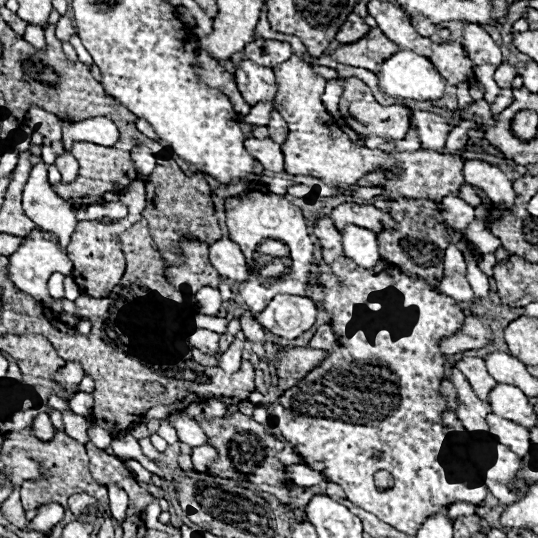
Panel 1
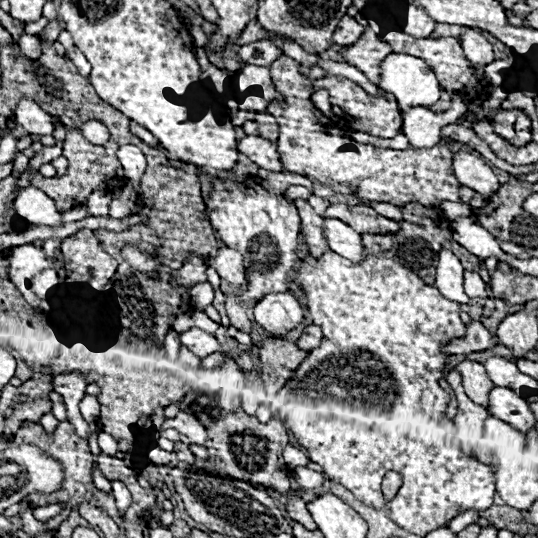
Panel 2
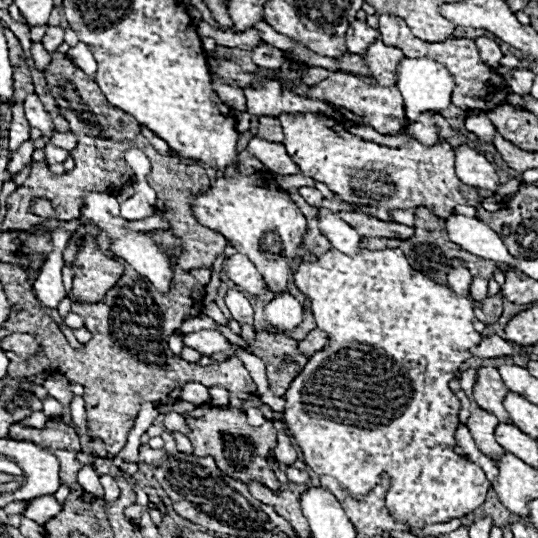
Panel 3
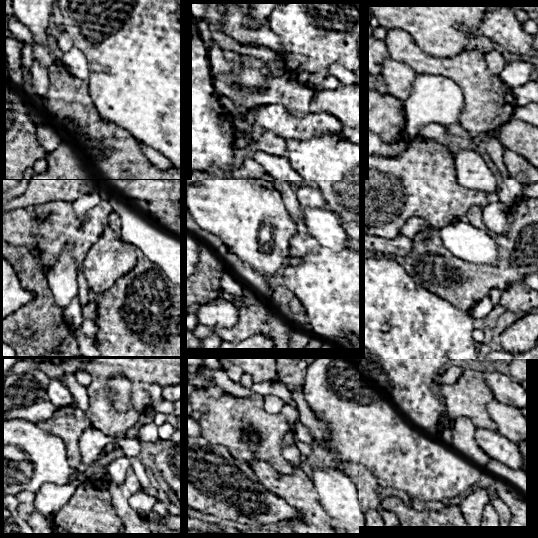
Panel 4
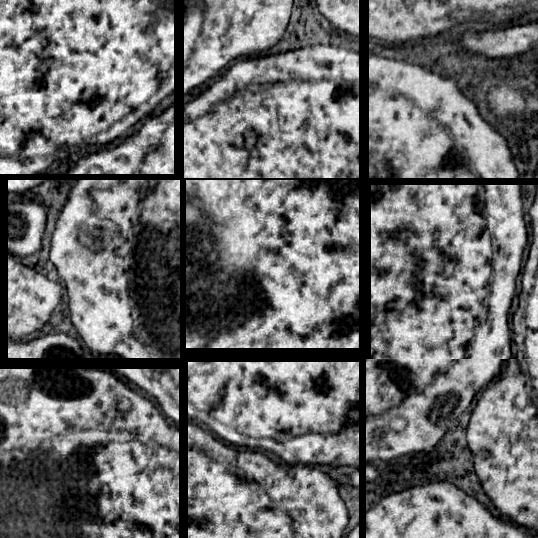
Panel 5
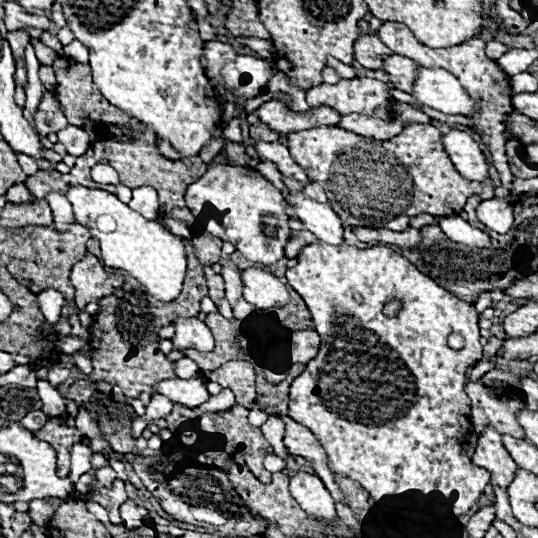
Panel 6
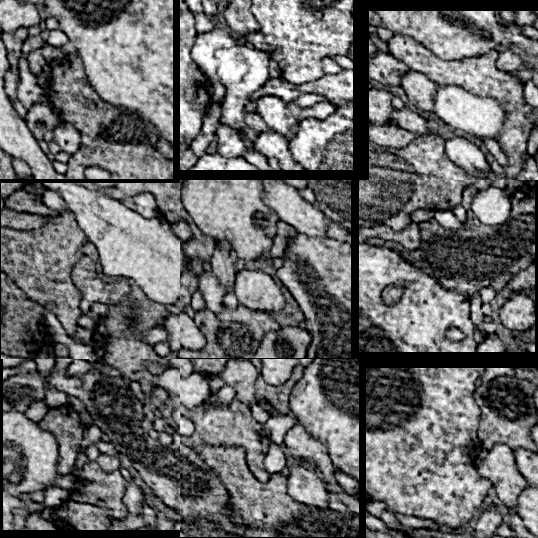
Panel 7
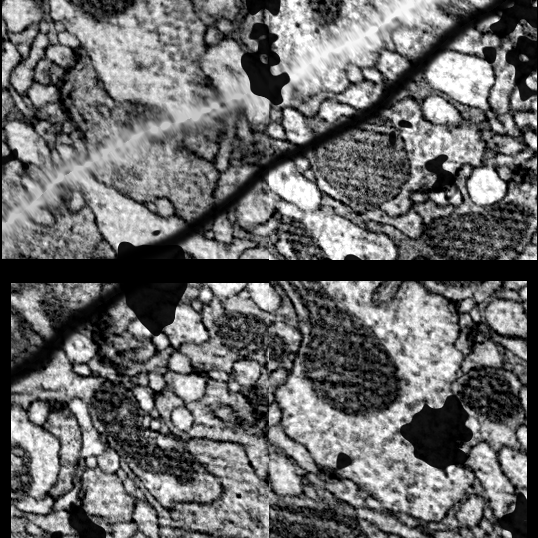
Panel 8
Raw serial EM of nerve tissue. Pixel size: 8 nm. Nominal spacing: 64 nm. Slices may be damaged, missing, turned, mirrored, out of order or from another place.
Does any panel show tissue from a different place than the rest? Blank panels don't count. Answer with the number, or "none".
5

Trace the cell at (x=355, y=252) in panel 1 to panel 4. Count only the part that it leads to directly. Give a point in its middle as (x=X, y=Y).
(x=324, y=226)

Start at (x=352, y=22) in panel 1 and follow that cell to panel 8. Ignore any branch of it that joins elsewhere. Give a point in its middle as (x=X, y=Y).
(x=392, y=67)

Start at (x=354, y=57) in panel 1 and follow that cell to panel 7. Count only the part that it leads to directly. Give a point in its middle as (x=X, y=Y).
(x=419, y=87)

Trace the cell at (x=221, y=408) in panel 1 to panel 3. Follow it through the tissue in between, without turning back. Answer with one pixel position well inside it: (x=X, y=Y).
(x=220, y=395)

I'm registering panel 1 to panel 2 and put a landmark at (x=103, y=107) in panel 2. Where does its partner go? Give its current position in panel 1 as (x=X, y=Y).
(x=111, y=108)

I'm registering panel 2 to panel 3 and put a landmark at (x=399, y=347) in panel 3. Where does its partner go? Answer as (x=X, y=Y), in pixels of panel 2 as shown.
(x=391, y=346)

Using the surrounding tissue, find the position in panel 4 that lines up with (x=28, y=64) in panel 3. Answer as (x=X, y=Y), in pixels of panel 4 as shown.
(x=23, y=74)

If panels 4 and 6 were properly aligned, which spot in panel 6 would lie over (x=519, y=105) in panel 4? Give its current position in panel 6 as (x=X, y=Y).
(x=515, y=93)

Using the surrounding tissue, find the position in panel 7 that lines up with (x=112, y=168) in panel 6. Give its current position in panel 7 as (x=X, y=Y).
(x=106, y=167)

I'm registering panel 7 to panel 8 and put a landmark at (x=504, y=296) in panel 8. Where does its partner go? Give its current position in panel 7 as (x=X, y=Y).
(x=516, y=291)

